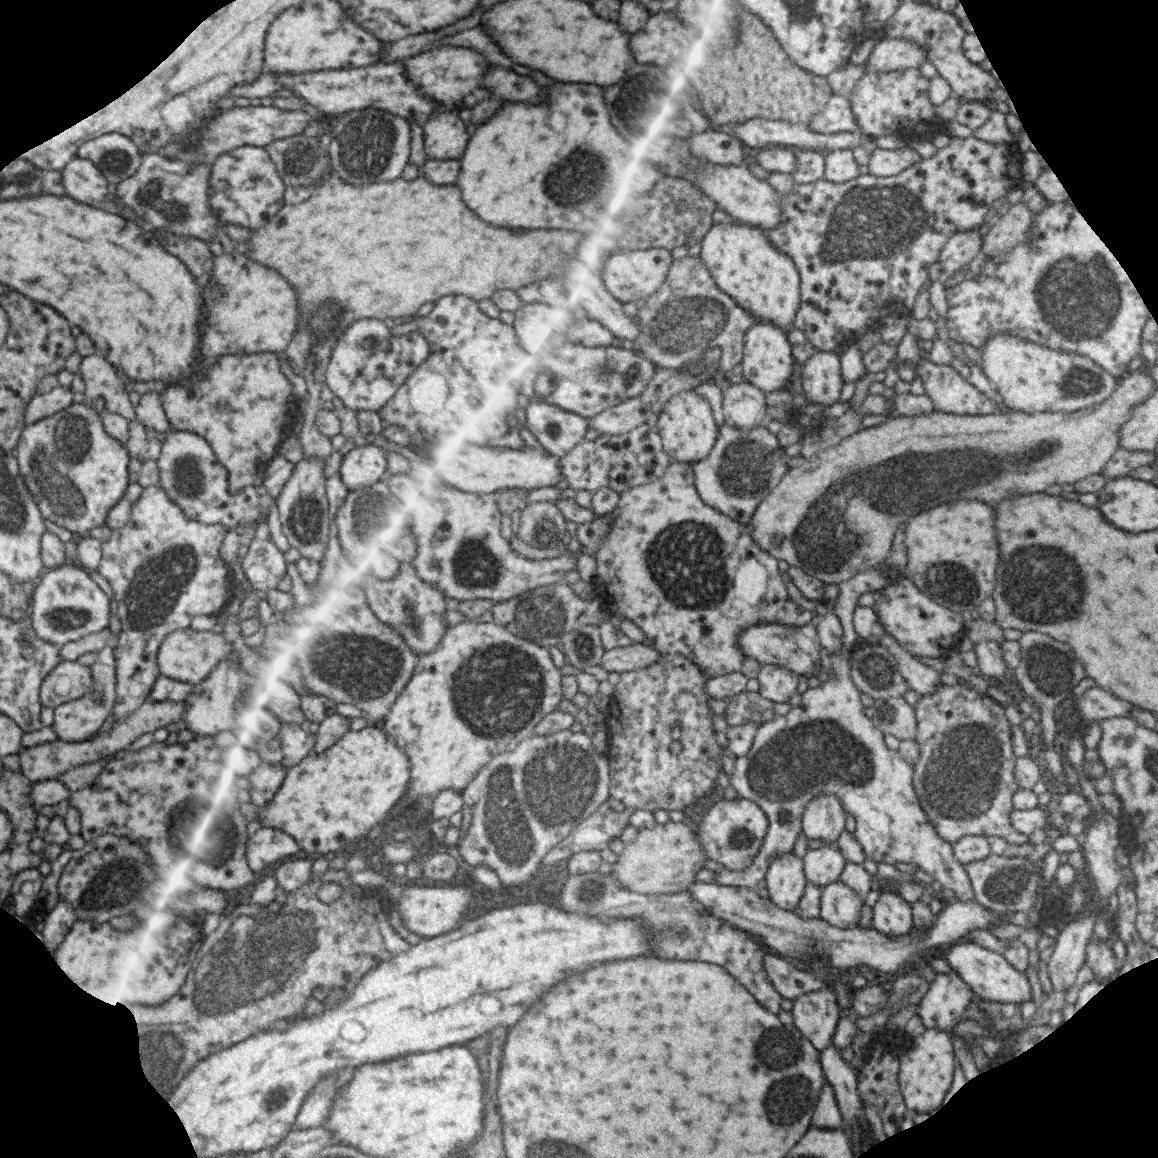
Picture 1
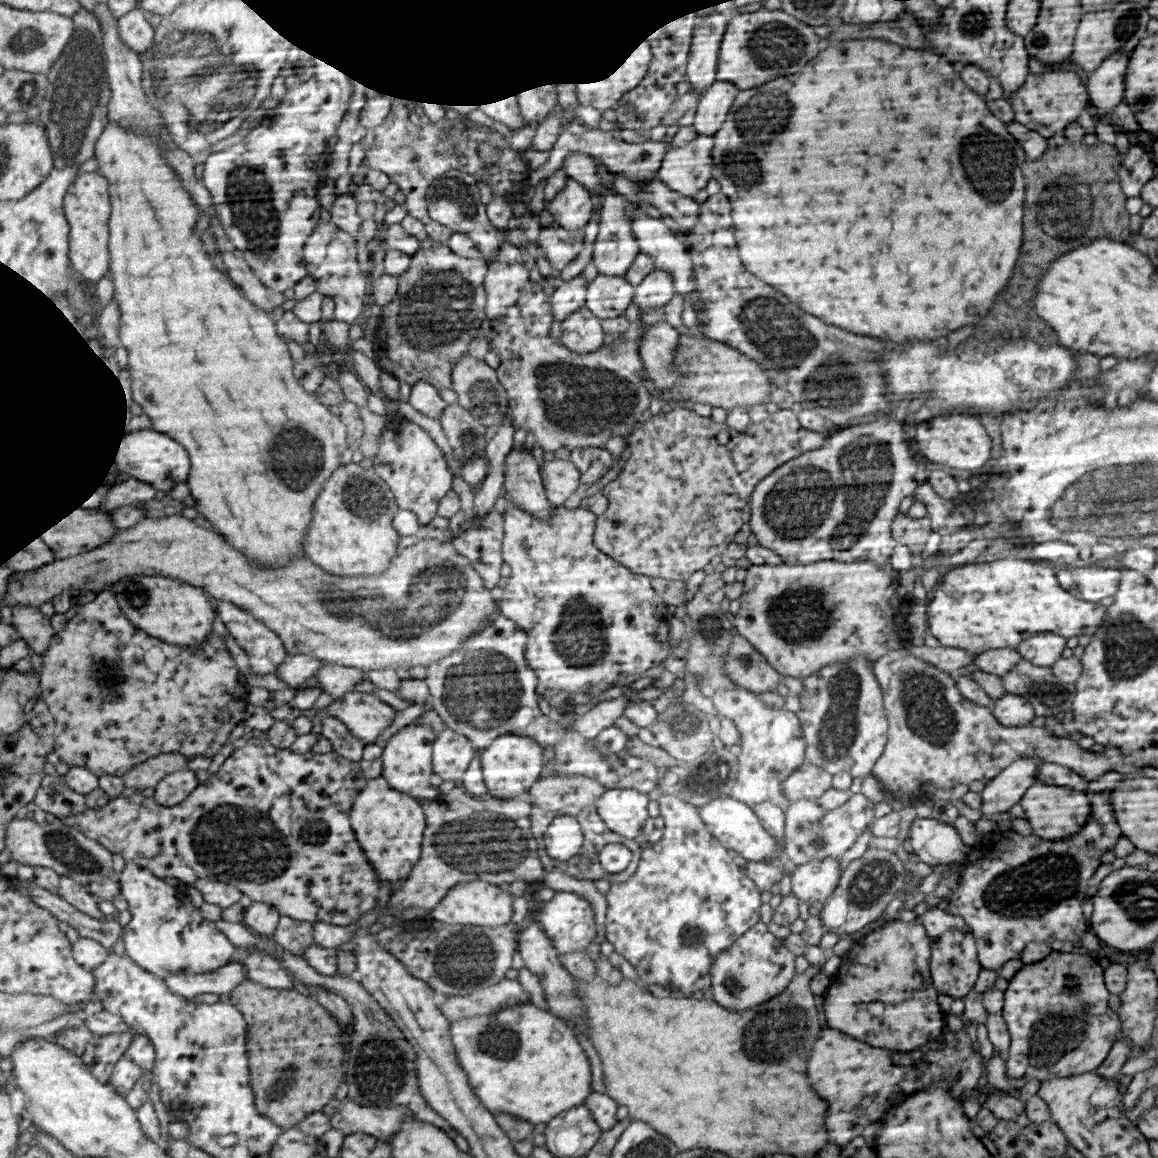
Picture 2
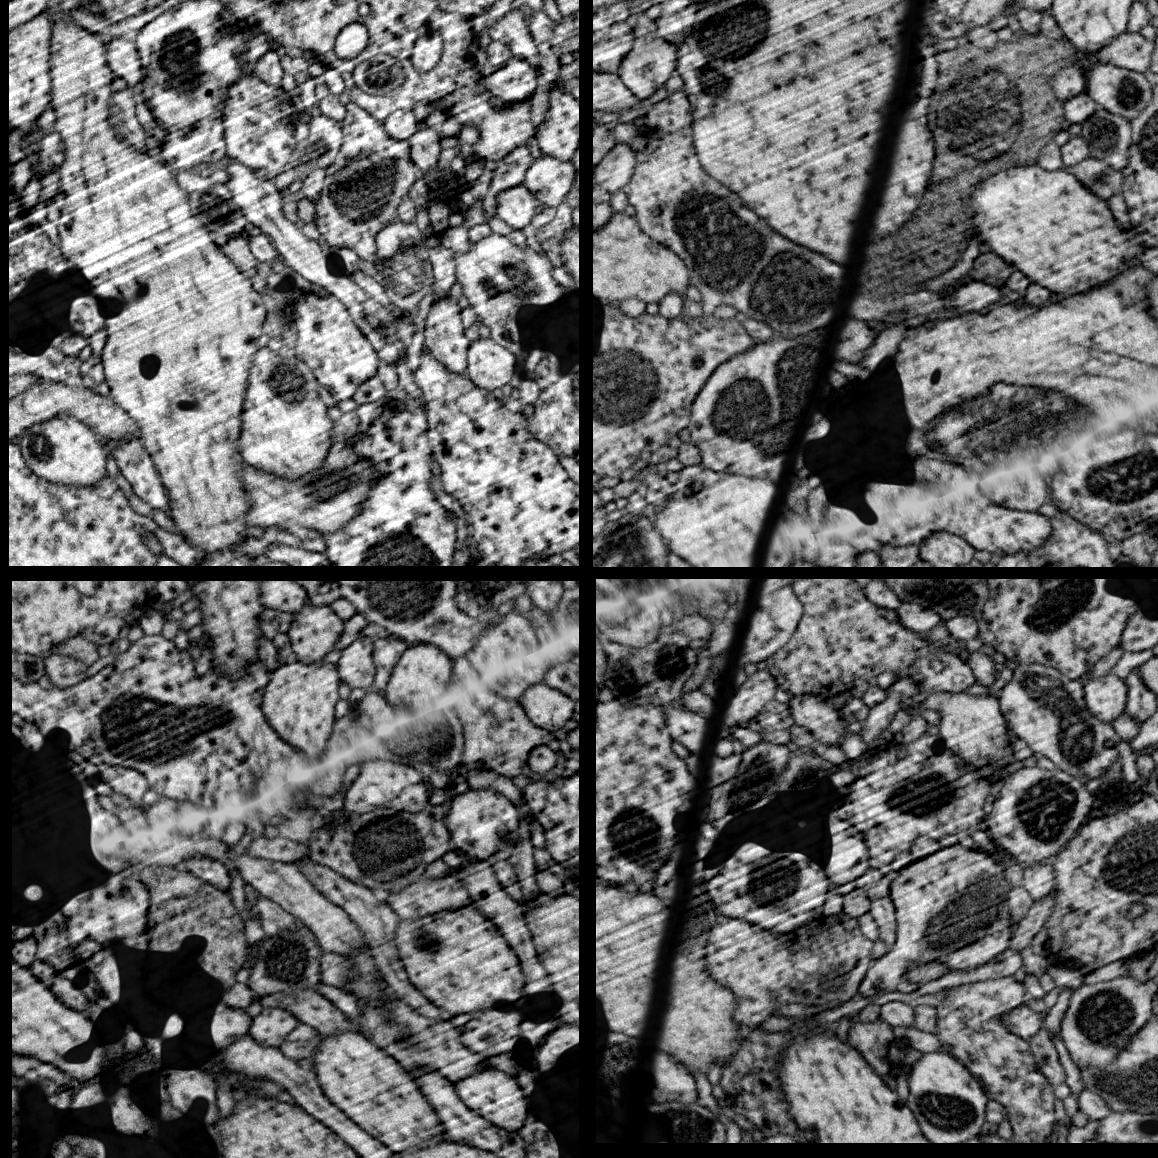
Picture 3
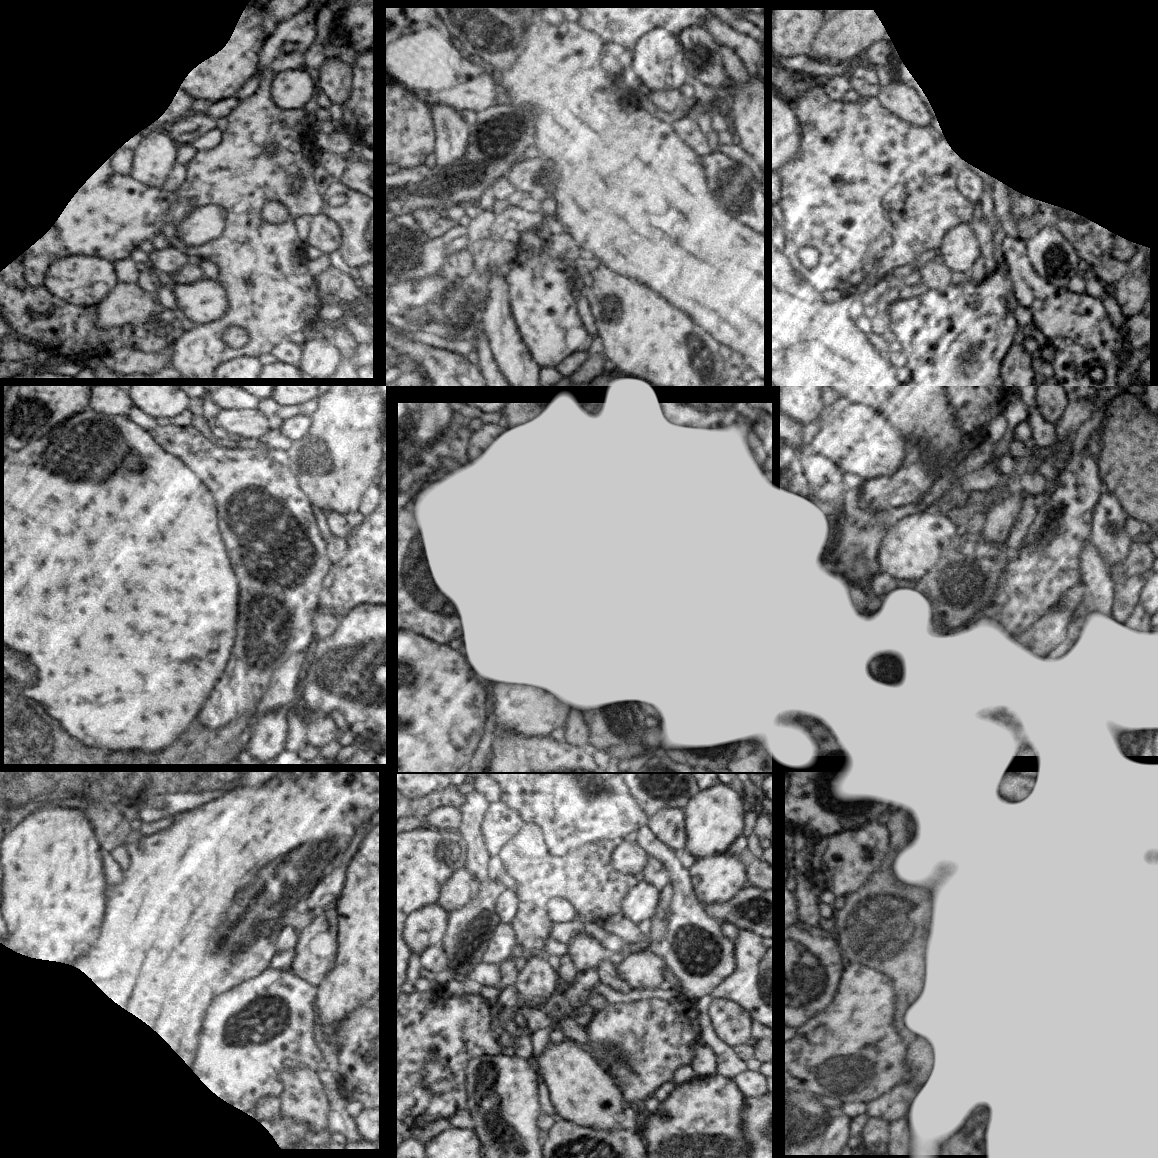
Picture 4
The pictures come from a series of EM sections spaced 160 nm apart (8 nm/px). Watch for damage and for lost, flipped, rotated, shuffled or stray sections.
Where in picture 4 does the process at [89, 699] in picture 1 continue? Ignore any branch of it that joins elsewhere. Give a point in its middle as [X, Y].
[455, 1152]

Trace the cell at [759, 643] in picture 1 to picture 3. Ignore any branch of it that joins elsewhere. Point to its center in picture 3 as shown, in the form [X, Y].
[445, 340]

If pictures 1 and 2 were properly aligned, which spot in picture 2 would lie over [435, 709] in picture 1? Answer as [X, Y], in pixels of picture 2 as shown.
[872, 628]

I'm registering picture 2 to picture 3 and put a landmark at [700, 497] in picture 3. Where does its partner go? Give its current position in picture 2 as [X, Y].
[767, 592]

